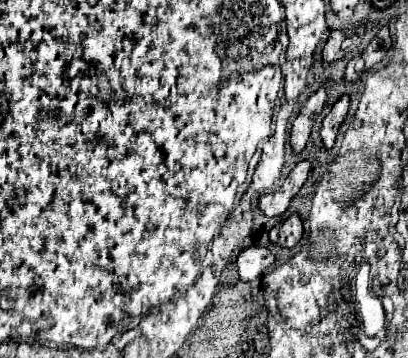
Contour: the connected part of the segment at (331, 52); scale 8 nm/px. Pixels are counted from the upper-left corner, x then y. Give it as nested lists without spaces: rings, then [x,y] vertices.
[[[332,31],[330,39],[326,41],[324,51],[322,51],[322,65],[324,65],[324,67],[328,67],[330,63],[346,57],[348,51],[342,47],[342,45],[344,45],[344,37],[346,37],[344,31]]]

